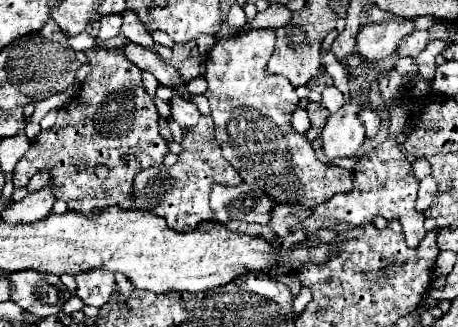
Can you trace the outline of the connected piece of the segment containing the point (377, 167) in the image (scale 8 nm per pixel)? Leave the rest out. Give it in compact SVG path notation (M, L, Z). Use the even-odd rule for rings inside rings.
M389 133L389 137L379 147L363 155L357 167L353 169L353 175L355 175L353 193L339 193L337 197L331 197L325 205L317 205L313 209L309 221L305 221L307 239L301 245L293 247L289 253L291 265L303 265L305 261L321 261L329 257L331 249L335 247L319 245L317 249L313 249L307 243L313 241L313 233L317 233L317 229L337 225L337 221L349 221L351 225L363 225L363 223L371 223L375 215L383 215L387 221L397 219L403 225L403 235L409 245L419 245L419 241L425 237L425 227L423 227L425 215L415 209L419 181L413 175L413 167L409 159L403 155L403 151L397 145L397 135Z

